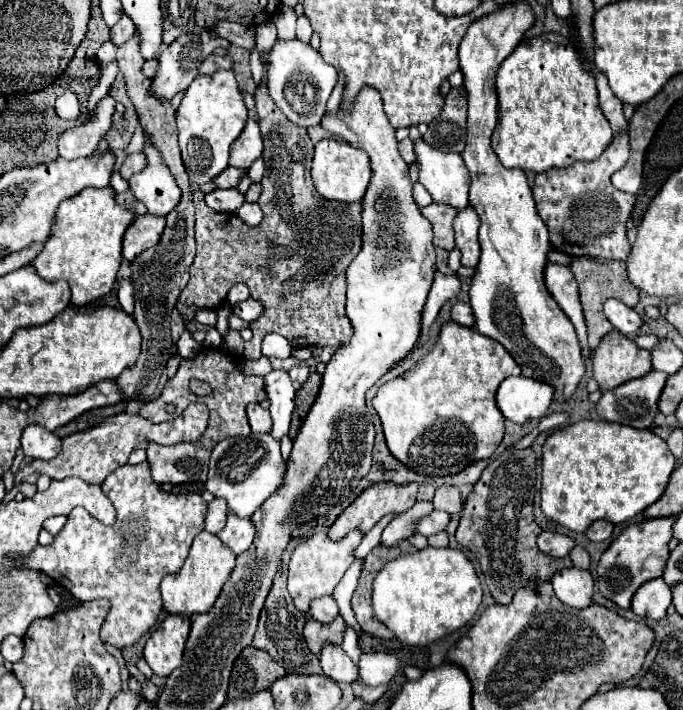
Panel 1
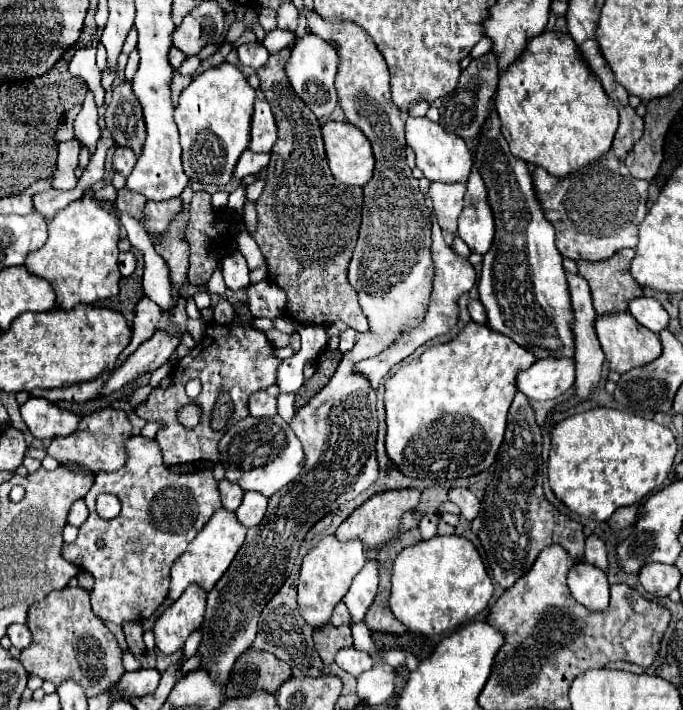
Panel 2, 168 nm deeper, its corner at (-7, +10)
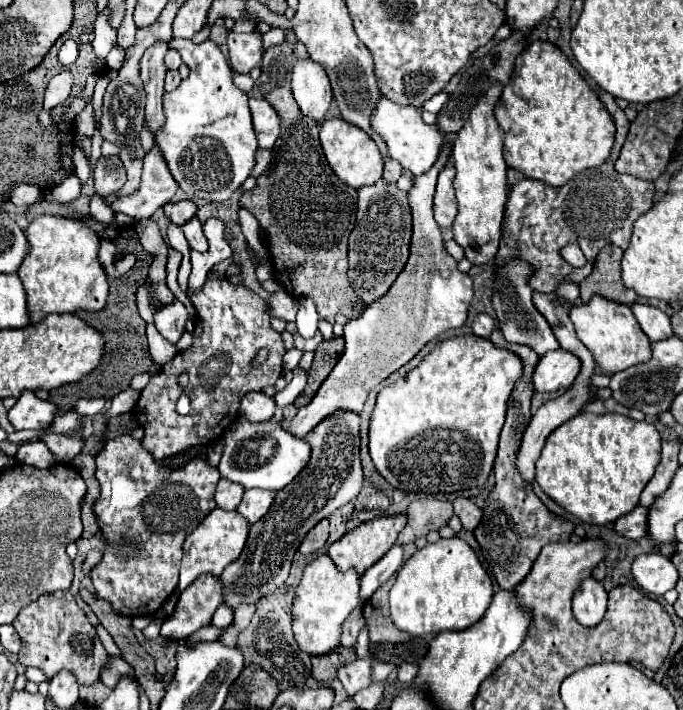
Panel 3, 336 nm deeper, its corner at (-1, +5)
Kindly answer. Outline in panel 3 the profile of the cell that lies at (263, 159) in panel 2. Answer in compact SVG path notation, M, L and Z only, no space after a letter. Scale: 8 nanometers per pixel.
M258 149L256 151L256 165L254 165L254 169L252 169L252 177L260 177L264 171L266 171L266 167L268 167L268 163L270 163L270 157L272 157L272 153L268 151L268 149Z

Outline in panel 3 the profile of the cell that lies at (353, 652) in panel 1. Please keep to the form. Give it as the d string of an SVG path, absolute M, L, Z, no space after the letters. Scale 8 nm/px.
M394 545L378 563L374 563L370 569L366 569L364 575L360 577L360 599L362 601L370 599L370 595L384 581L388 581L398 571L400 565L402 565L402 547Z

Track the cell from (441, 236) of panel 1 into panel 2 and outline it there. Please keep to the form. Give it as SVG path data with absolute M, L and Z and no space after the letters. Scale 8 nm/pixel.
M432 182L428 198L434 204L434 214L442 230L456 232L458 230L458 216L462 212L462 196L466 184L464 182Z

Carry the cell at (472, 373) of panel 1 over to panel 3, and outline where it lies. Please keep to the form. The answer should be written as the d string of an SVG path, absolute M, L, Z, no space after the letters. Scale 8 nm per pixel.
M474 333L440 341L406 377L380 389L370 419L370 457L378 473L396 489L414 493L456 493L486 483L504 425L506 401L522 375L522 361L512 351L494 347Z

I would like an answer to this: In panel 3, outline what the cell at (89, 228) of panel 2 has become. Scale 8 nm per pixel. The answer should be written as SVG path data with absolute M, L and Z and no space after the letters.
M38 215L26 229L26 237L32 243L30 253L18 269L18 277L24 283L28 297L30 321L38 323L50 313L76 313L76 311L100 311L108 299L108 279L106 271L98 259L100 237L84 221L64 215Z

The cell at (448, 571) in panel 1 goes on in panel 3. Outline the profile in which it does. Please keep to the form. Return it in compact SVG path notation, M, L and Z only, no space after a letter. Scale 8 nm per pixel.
M458 537L452 539L440 539L434 545L426 545L422 549L418 549L398 571L396 581L390 589L390 613L392 613L392 621L400 631L410 633L412 637L422 637L428 633L440 633L440 631L460 631L466 629L470 625L474 625L478 619L482 619L482 615L486 613L486 609L490 607L492 601L492 581L486 575L486 571L482 569L476 553L470 549L470 545Z

